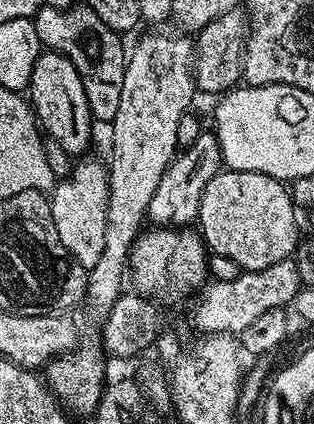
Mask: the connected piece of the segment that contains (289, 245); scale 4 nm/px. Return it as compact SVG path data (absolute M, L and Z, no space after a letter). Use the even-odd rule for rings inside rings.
M221 170L202 190L198 231L209 253L230 258L238 262L245 272L266 270L266 266L274 266L274 262L289 259L295 253L298 243L296 236L296 208L292 205L292 196L281 181L275 180L261 172L234 172Z

